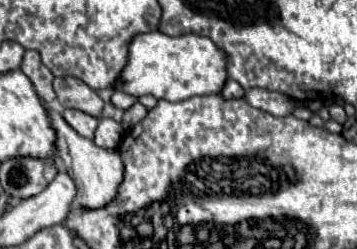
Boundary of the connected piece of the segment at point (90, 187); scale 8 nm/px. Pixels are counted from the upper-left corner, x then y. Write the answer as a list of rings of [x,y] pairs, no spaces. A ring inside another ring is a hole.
[[[50,109],[48,117],[52,119],[52,129],[56,131],[56,157],[58,163],[64,171],[68,171],[68,175],[72,177],[74,185],[76,185],[76,199],[74,205],[78,207],[88,207],[88,209],[96,209],[106,205],[108,201],[112,201],[116,197],[116,189],[124,179],[124,165],[118,157],[118,153],[114,151],[106,151],[102,147],[98,147],[94,141],[80,137],[66,121],[60,113],[54,113]]]

